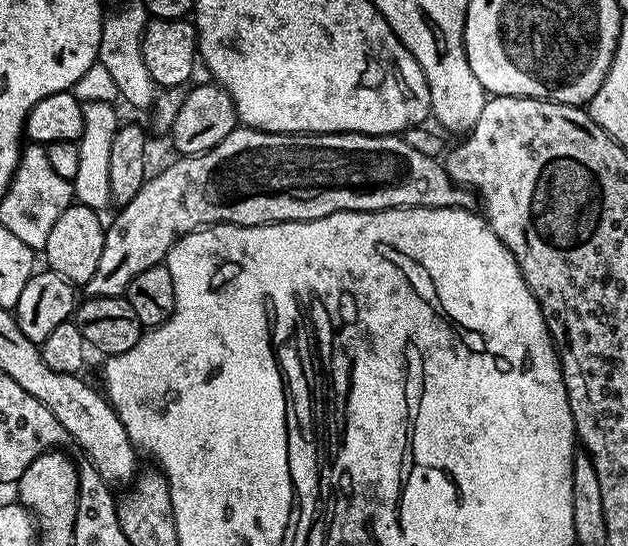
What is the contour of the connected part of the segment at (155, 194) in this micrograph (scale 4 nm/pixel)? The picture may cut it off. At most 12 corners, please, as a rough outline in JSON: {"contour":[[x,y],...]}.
{"contour":[[237,128],[152,173],[104,229],[90,297],[184,234],[338,210],[471,208],[385,134]]}

